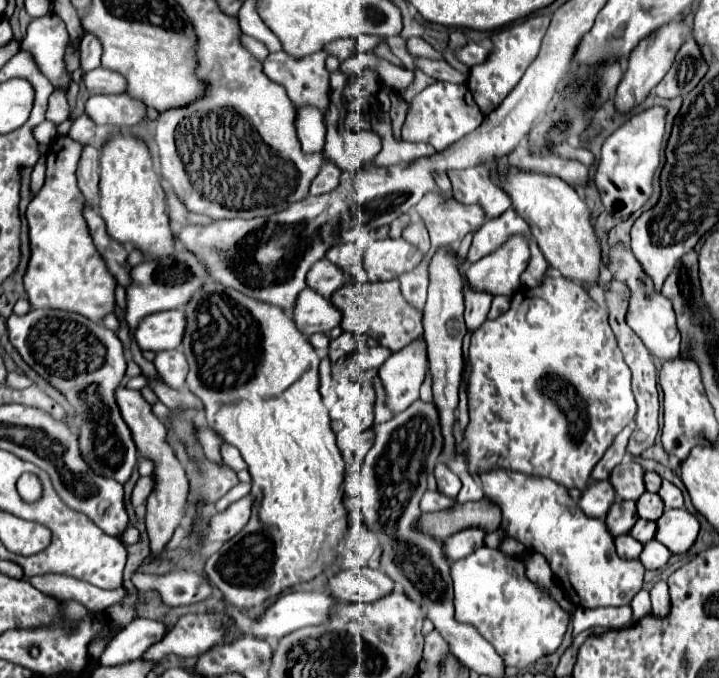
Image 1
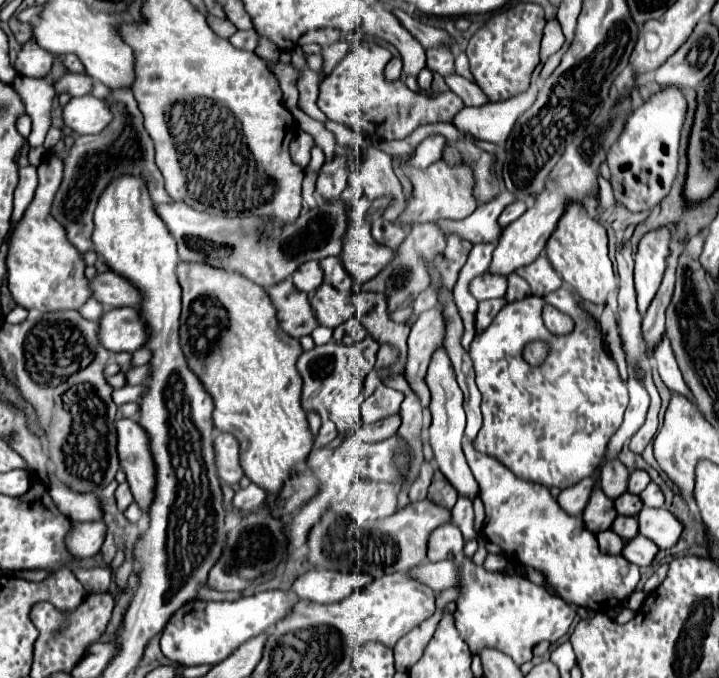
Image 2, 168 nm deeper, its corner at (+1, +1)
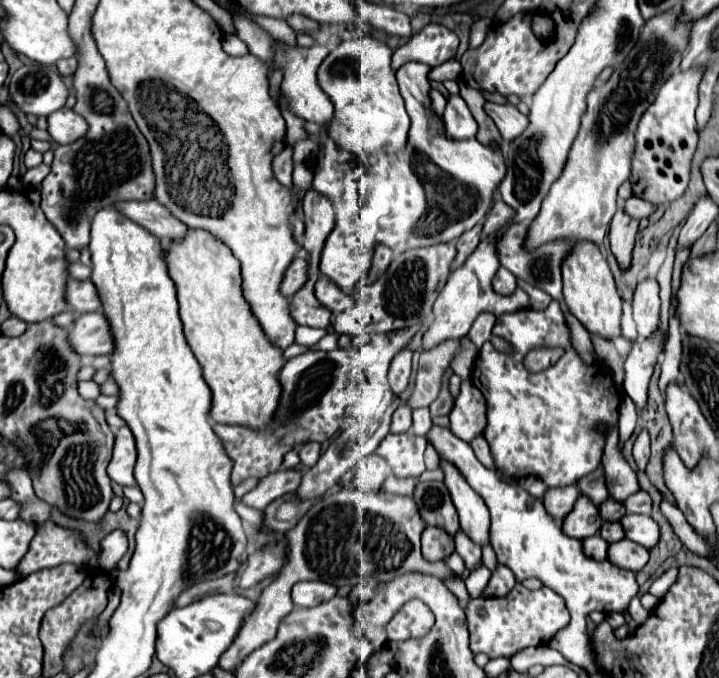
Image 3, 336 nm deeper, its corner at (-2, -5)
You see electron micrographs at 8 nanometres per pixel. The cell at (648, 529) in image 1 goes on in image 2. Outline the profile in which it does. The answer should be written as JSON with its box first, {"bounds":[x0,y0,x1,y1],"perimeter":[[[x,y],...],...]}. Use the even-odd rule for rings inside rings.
{"bounds":[612,516,638,540],"perimeter":[[[618,516],[612,524],[612,530],[622,536],[624,540],[630,540],[638,534],[638,520],[636,518],[630,518],[630,516]]]}

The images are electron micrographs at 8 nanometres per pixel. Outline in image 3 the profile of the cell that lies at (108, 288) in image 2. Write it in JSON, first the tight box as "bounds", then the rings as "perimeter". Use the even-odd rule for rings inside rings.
{"bounds":[65,280,101,314],"perimeter":[[[67,280],[65,302],[73,312],[77,312],[77,314],[97,312],[101,308],[101,304],[97,300],[99,300],[99,296],[97,296],[97,290],[91,284],[91,280]]]}

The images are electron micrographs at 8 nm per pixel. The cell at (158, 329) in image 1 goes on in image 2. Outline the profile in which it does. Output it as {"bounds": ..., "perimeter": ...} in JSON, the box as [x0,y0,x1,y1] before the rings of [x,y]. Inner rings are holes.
{"bounds":[100,308,146,352],"perimeter":[[[116,308],[100,320],[100,340],[110,352],[136,352],[146,346],[146,326],[134,308]]]}

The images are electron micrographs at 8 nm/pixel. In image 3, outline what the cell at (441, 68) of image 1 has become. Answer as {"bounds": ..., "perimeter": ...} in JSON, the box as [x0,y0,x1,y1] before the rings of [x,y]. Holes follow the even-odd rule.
{"bounds":[485,102,529,144],"perimeter":[[[487,102],[485,106],[487,114],[497,122],[497,128],[501,128],[501,138],[509,144],[519,136],[529,126],[529,118],[517,110],[513,104],[491,104]]]}

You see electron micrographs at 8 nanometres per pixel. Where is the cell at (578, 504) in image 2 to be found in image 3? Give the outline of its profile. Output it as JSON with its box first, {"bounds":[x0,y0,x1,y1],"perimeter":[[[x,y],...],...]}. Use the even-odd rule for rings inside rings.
{"bounds":[543,486,579,520],"perimeter":[[[565,486],[565,488],[549,488],[545,494],[543,494],[543,504],[545,504],[545,510],[555,518],[555,520],[563,520],[575,500],[579,498],[579,492],[577,492],[577,486]]]}

